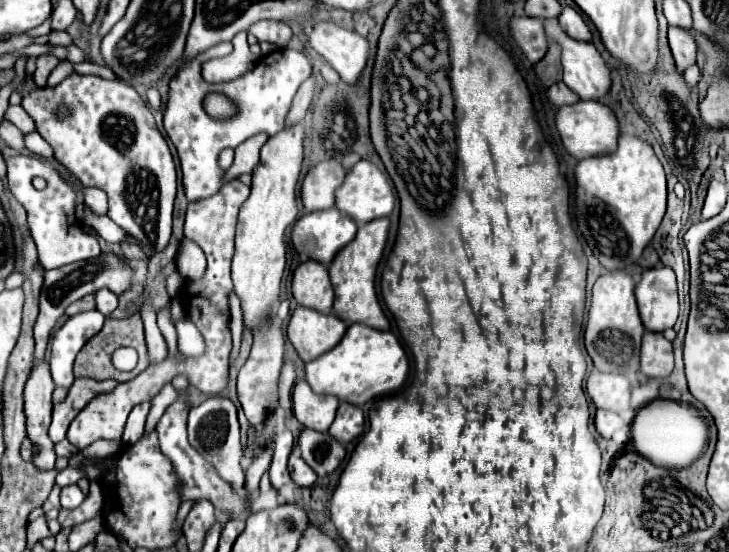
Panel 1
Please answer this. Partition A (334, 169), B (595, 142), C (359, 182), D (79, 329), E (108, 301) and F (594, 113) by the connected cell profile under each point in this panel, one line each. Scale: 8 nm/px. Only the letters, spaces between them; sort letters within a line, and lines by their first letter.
A
B F
C
D
E

